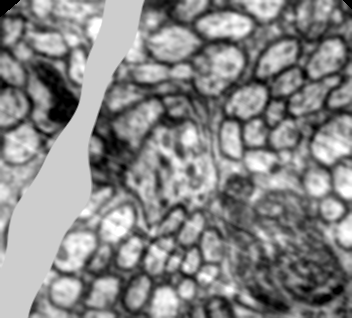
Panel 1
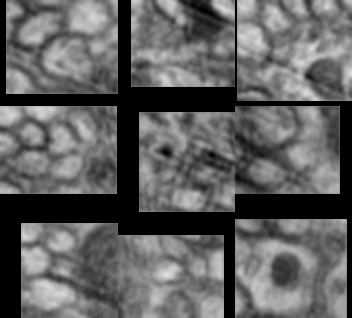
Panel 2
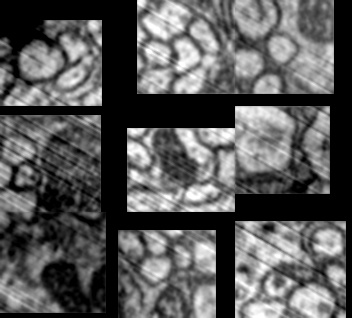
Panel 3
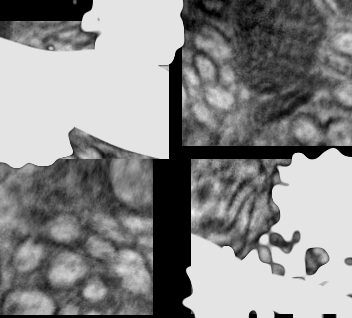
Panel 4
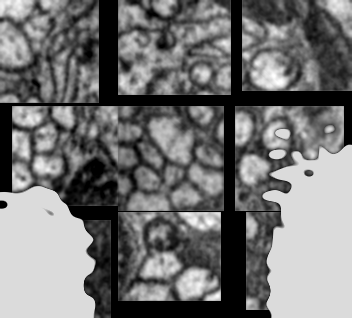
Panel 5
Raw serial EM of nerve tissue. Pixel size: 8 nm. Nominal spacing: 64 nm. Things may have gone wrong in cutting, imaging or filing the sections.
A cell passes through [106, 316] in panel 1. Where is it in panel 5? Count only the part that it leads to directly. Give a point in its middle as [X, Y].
[253, 169]

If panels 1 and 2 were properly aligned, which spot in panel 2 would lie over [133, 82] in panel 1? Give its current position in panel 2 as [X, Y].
[151, 27]

